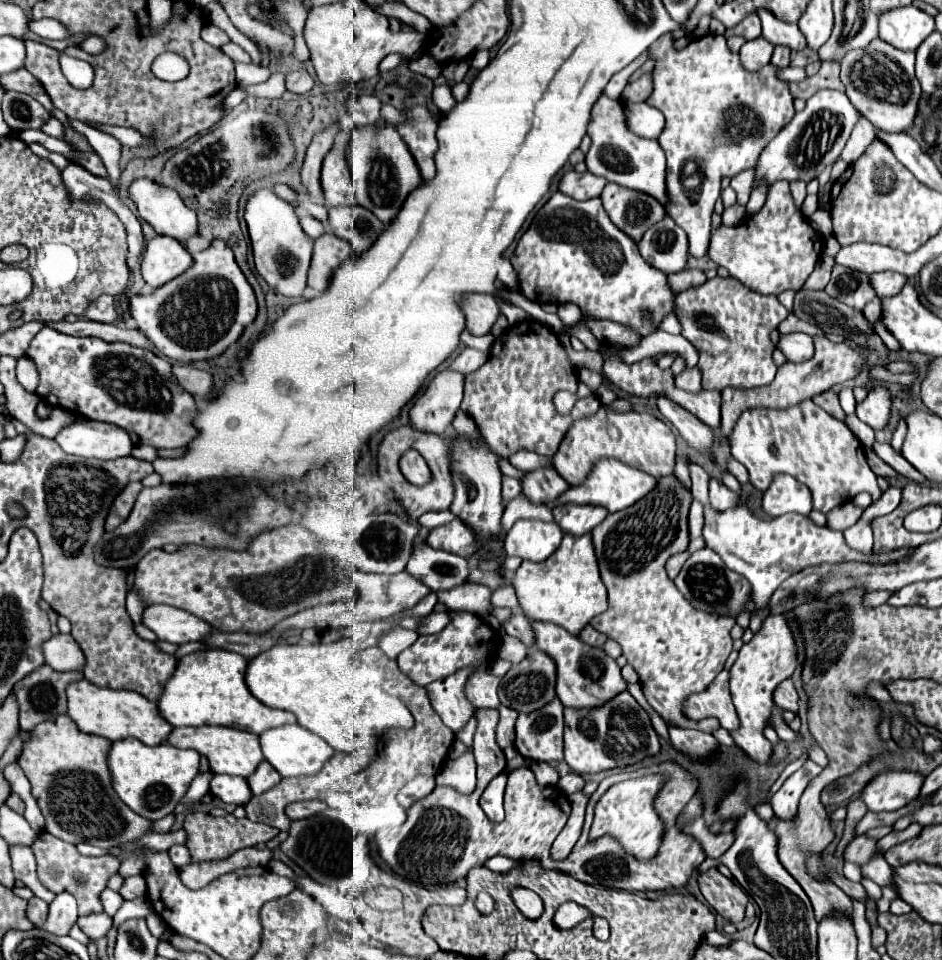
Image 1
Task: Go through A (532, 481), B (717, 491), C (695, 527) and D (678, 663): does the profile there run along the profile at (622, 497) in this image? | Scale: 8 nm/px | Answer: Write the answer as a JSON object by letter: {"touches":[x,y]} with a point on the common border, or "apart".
{"A":{"touches":[558,496]},"B":"apart","C":"apart","D":{"touches":[635,501]}}

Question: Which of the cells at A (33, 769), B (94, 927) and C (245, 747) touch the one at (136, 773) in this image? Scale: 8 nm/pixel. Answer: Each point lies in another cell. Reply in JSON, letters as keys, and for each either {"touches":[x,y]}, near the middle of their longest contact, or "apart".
{"A":{"touches":[116,792]},"B":"apart","C":{"touches":[185,748]}}

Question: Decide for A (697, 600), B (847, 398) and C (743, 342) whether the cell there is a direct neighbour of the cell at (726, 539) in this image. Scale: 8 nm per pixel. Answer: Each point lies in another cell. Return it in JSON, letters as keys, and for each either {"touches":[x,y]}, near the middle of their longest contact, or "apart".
{"A":{"touches":[736,573]},"B":"apart","C":"apart"}

